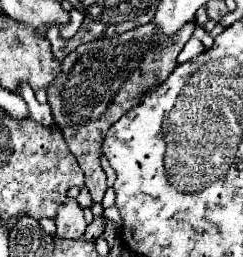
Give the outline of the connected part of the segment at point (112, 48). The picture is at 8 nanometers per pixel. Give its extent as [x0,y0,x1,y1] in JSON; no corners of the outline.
[45,20,197,202]

